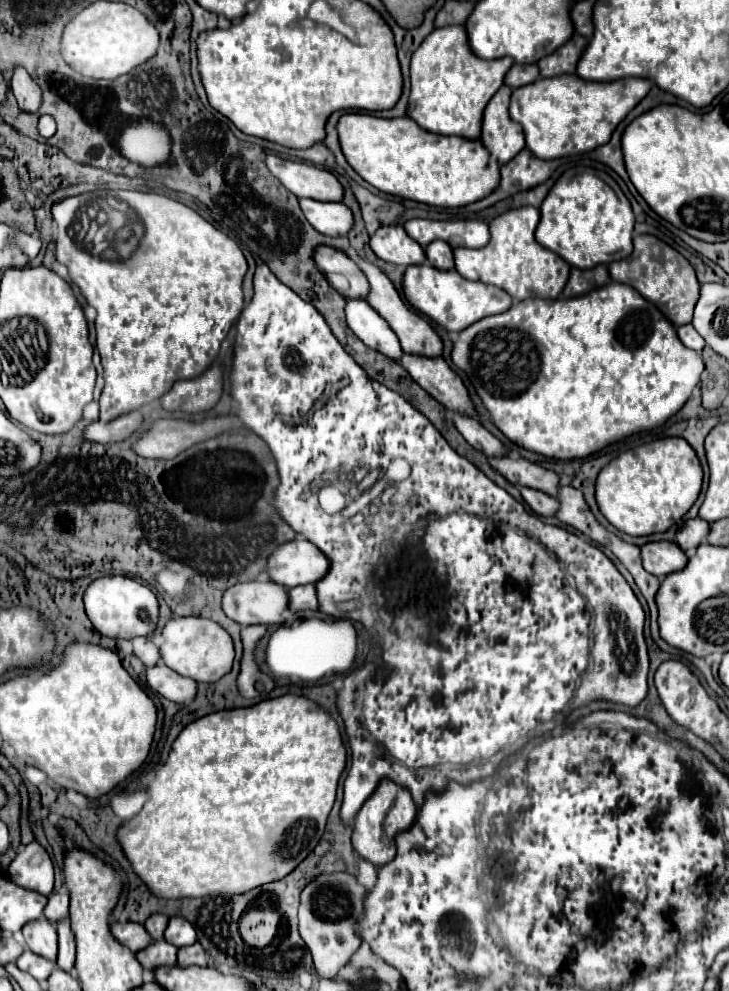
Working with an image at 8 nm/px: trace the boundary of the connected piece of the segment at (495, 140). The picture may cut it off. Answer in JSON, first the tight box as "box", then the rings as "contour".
{"box":[481,85,525,165],"contour":[[[503,85],[483,113],[481,143],[501,165],[511,161],[519,149],[525,147],[523,129],[509,119],[509,97],[511,89]]]}

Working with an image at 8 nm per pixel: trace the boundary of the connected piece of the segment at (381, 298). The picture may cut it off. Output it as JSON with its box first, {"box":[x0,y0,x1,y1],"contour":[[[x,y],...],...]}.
{"box":[349,251,443,357],"contour":[[[349,251],[349,255],[355,259],[355,263],[359,265],[359,269],[365,273],[365,277],[367,277],[367,281],[369,281],[367,303],[389,323],[389,327],[391,327],[391,329],[395,331],[395,335],[399,337],[399,343],[401,343],[403,351],[407,351],[407,353],[419,353],[419,355],[431,355],[431,357],[433,357],[433,355],[441,355],[443,343],[441,343],[439,335],[433,331],[433,327],[431,327],[419,313],[415,313],[413,309],[409,309],[407,305],[403,305],[403,301],[401,301],[401,297],[399,297],[395,285],[391,283],[391,279],[389,279],[379,267],[375,267],[373,263],[361,259],[357,253]]]}

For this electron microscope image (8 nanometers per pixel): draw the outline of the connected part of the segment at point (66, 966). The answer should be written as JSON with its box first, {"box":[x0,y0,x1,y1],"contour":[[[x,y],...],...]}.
{"box":[57,917,75,971],"contour":[[[63,917],[57,921],[57,933],[59,933],[59,955],[57,965],[63,971],[71,971],[75,963],[75,937],[71,931],[69,917]]]}

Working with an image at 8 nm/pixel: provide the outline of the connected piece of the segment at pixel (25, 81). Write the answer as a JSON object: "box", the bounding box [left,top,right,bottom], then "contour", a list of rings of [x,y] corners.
{"box":[11,65,41,111],"contour":[[[15,65],[13,67],[13,77],[11,77],[11,89],[17,97],[17,103],[23,111],[37,111],[39,109],[39,101],[41,101],[41,93],[39,93],[39,87],[37,83],[29,77],[29,73]]]}

